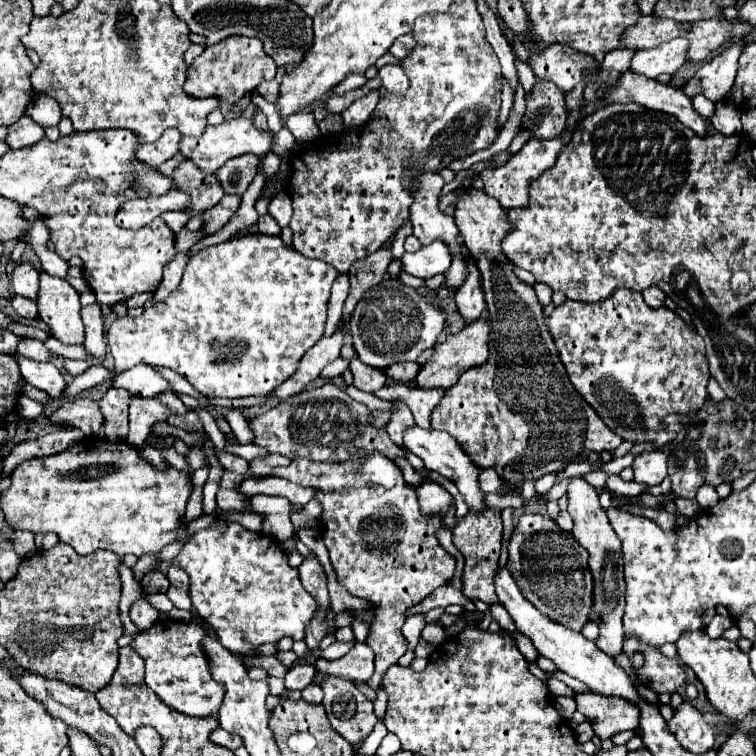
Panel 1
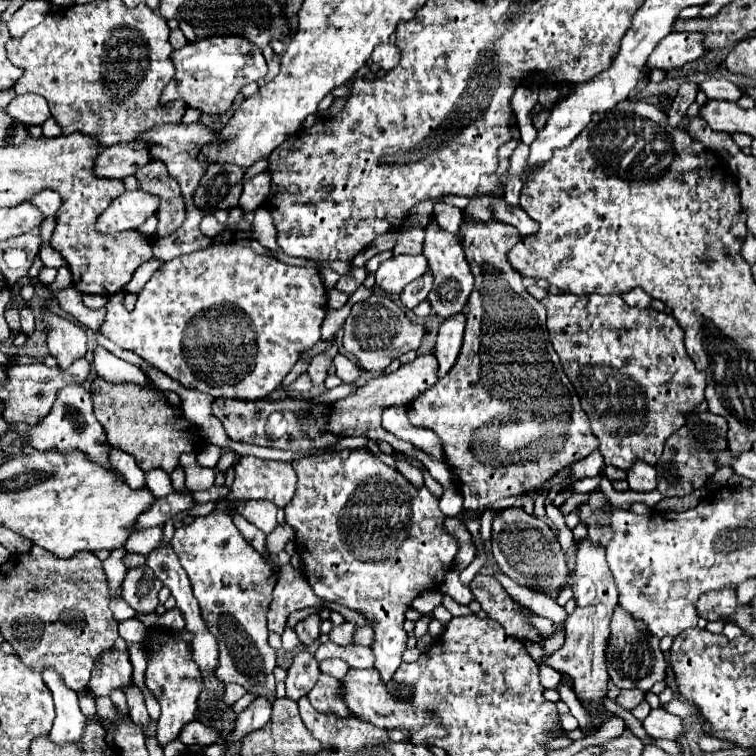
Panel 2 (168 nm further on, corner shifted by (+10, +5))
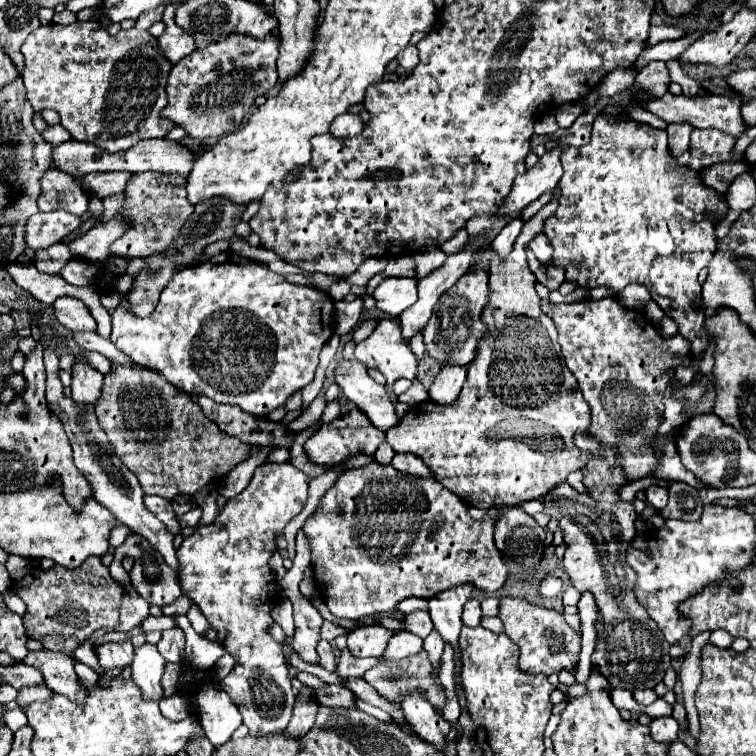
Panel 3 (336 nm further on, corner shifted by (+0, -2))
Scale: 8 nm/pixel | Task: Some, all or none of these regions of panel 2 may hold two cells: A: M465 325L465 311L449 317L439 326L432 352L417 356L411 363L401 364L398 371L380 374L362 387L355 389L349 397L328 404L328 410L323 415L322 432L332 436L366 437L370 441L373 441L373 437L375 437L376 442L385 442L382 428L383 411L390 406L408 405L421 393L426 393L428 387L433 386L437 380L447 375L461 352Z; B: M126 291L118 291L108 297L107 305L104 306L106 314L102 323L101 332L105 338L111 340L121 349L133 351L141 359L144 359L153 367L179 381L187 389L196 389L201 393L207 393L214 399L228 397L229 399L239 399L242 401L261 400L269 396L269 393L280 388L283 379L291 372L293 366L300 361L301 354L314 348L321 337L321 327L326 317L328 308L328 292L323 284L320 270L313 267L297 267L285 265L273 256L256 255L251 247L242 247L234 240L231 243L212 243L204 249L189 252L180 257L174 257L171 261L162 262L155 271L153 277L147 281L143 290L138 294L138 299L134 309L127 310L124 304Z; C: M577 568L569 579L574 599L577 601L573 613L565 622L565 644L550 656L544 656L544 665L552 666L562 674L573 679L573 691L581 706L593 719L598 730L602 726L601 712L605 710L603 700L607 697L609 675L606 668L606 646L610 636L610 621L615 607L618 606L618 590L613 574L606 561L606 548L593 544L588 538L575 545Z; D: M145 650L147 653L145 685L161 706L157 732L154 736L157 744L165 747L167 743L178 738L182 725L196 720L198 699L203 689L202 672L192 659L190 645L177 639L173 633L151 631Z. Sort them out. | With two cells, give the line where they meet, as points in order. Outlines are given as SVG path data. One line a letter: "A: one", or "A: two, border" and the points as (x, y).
A: two, border (432, 351), (437, 363), (436, 377), (438, 379)
B: one
C: one
D: one

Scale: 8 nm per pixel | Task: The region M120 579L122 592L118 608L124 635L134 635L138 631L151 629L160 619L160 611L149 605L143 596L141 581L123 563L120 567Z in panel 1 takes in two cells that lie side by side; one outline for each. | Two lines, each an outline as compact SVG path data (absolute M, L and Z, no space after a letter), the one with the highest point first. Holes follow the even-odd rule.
M123 563L120 567L120 579L122 583L122 592L118 604L121 622L124 627L124 635L134 635L138 632L137 627L131 621L129 611L140 596L143 596L141 581L134 576L133 570L127 568Z
M140 596L137 601L131 605L129 616L135 624L138 631L149 630L160 619L160 611L157 611L153 605L149 605L144 596Z

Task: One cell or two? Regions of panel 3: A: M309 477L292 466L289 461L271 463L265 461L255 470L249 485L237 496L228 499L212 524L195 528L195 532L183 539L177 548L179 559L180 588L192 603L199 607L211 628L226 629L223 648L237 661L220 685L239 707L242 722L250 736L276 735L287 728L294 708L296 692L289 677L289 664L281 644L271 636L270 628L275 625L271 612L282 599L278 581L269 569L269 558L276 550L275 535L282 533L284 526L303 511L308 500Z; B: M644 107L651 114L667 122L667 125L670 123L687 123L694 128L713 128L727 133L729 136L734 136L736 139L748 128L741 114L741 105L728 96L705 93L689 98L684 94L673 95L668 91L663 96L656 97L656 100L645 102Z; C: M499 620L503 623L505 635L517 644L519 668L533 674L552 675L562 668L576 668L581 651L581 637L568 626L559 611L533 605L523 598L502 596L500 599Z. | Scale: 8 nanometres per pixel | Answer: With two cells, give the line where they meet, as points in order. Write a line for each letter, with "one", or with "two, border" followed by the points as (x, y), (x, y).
A: one
B: one
C: one

